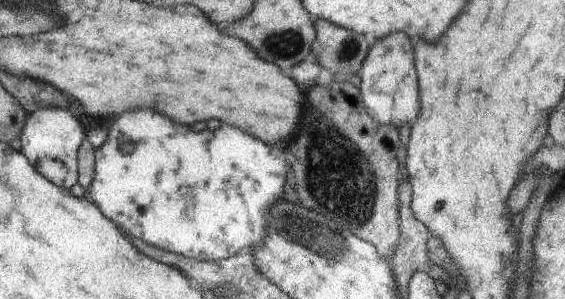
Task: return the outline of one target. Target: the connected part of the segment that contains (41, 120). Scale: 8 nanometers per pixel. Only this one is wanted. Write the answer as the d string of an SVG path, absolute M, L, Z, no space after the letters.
M54 106L40 108L28 113L26 122L20 130L21 154L39 171L44 178L60 188L71 188L77 184L77 153L86 139L85 130L80 119L69 108Z

